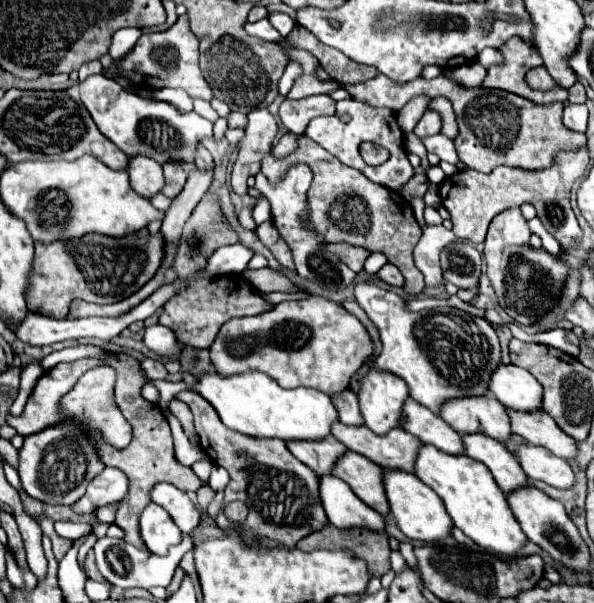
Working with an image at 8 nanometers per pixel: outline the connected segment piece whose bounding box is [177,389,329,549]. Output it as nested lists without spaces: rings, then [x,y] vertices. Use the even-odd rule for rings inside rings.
[[[185,389],[177,395],[185,401],[195,417],[195,431],[201,437],[201,449],[209,455],[219,467],[229,471],[229,485],[225,487],[225,505],[231,501],[243,501],[249,507],[247,533],[253,533],[267,547],[289,547],[293,549],[299,539],[307,537],[313,531],[325,527],[327,515],[321,507],[321,497],[317,493],[319,475],[305,467],[297,457],[287,451],[285,441],[281,439],[251,439],[239,435],[225,427],[213,411],[213,405],[199,397],[195,391]]]

